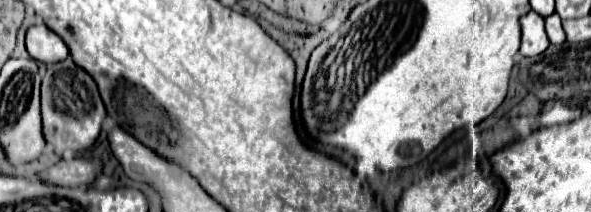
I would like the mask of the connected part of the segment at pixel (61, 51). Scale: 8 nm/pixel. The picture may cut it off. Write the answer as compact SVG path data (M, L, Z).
M41 21L27 29L25 47L29 55L41 63L59 63L69 57L69 49L63 39L51 29L47 29L47 25Z

